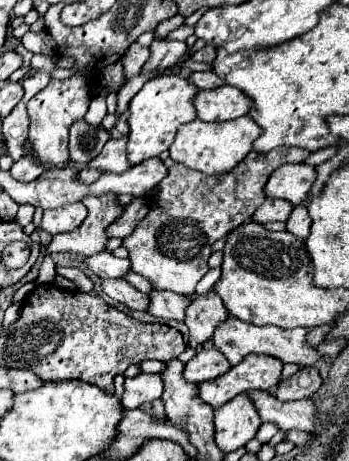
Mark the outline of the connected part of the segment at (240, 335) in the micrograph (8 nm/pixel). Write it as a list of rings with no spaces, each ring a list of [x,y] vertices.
[[[227,318],[225,324],[221,324],[211,342],[213,346],[225,354],[225,358],[235,366],[239,364],[245,356],[249,354],[267,354],[267,356],[273,356],[273,358],[279,358],[283,364],[297,364],[299,368],[305,368],[305,366],[313,366],[317,360],[321,360],[323,356],[317,352],[315,346],[309,346],[307,344],[307,334],[309,330],[305,328],[293,328],[293,330],[281,330],[277,326],[253,326],[249,322],[241,322],[237,318]]]

